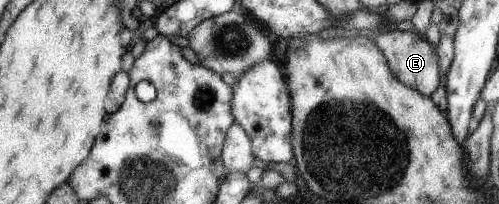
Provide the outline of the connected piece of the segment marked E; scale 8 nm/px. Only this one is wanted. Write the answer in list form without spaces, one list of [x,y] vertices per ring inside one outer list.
[[[395,27],[378,33],[373,37],[376,45],[388,59],[389,66],[395,71],[395,75],[407,86],[412,86],[425,96],[431,95],[439,87],[439,65],[437,65],[437,53],[433,47],[419,39],[411,32],[399,31]]]

